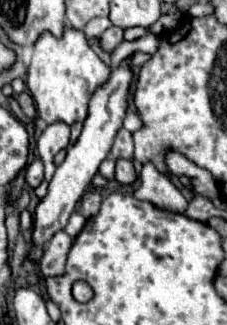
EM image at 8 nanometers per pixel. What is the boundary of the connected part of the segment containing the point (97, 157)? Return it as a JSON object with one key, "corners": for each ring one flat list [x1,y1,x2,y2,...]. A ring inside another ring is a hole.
{"corners":[[127,56,117,68,111,70,107,82,101,84,93,92,93,96,89,100,89,110,87,110,87,118,83,122,81,136,77,138,77,142,73,146,67,148,67,156,65,156,63,164,57,166,51,182,49,182,49,190,47,190,45,198,41,198,41,202,35,208,33,236,31,236,33,248,29,250,29,260,35,262,37,260,35,250,43,250,45,244,55,236,55,232,59,232,67,226,67,220,69,220,71,212,75,210,77,200,83,196,85,188,91,184,93,176,97,174,99,164,107,158,107,154,113,146,115,134,123,126,131,82,133,82,133,68,131,68,131,56]]}

